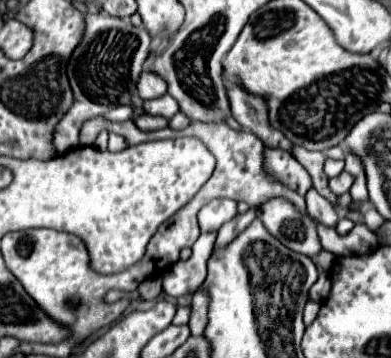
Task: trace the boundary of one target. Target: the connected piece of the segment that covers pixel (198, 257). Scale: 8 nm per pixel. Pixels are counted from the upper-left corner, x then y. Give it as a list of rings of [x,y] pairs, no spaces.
[[[203,232],[199,240],[193,244],[193,254],[187,262],[175,262],[165,274],[163,274],[163,292],[177,298],[181,294],[193,294],[207,276],[207,260],[211,256],[213,244],[217,234],[215,232]]]

